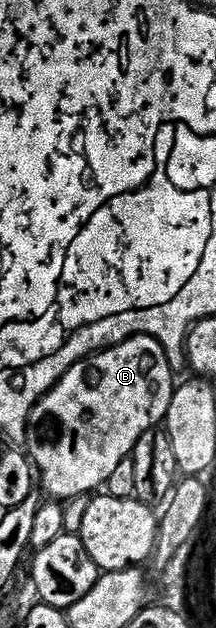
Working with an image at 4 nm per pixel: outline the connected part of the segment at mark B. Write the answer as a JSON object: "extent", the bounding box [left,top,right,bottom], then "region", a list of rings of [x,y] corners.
{"extent":[26,336,177,503],"region":[[[145,336],[130,337],[69,367],[63,378],[35,404],[27,421],[26,452],[37,470],[42,492],[48,498],[67,503],[70,497],[86,498],[102,490],[121,461],[132,456],[141,435],[166,422],[169,403],[177,388],[174,376],[163,345]]]}

